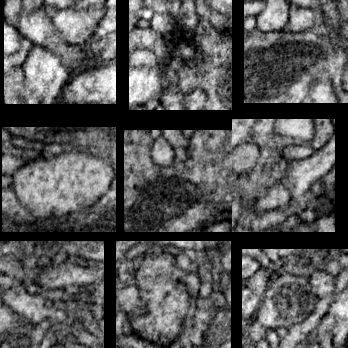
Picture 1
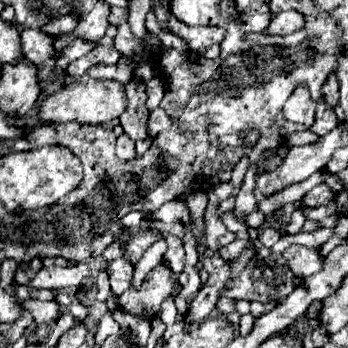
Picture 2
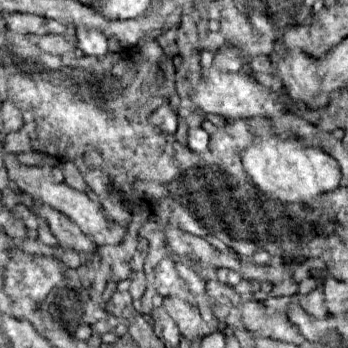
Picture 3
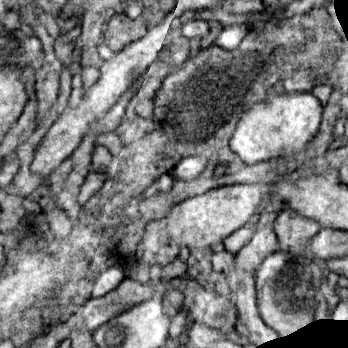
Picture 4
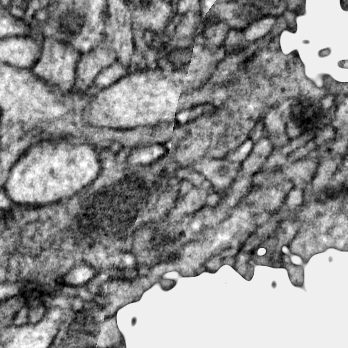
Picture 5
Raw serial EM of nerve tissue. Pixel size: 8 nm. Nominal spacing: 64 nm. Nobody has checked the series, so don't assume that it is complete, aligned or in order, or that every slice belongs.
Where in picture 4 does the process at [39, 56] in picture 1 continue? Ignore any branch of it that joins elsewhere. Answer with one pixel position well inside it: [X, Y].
[292, 232]

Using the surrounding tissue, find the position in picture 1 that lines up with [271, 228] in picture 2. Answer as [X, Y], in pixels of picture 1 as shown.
[296, 256]

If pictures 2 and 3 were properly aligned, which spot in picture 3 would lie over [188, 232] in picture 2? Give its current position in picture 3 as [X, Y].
[153, 255]

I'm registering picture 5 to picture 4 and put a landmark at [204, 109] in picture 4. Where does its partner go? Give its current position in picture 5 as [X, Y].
[120, 208]

